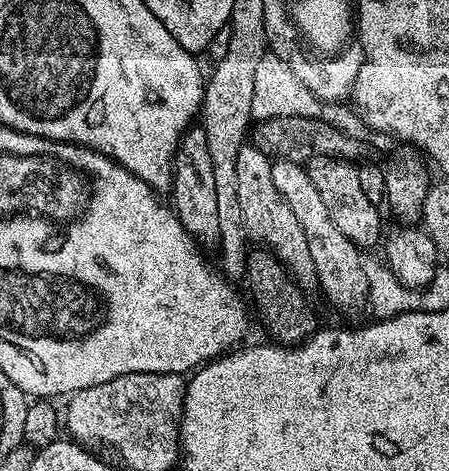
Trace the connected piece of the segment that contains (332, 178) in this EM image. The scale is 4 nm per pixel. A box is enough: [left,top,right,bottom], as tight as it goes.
[308,157,383,251]

